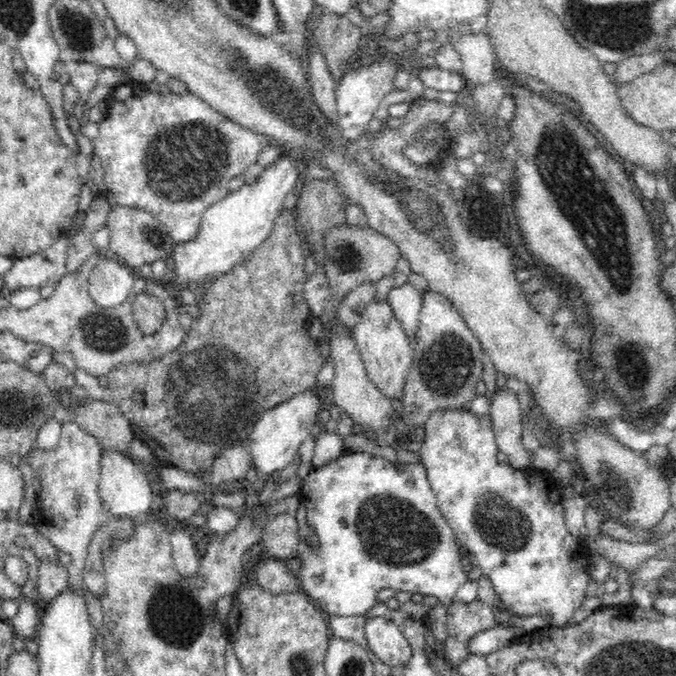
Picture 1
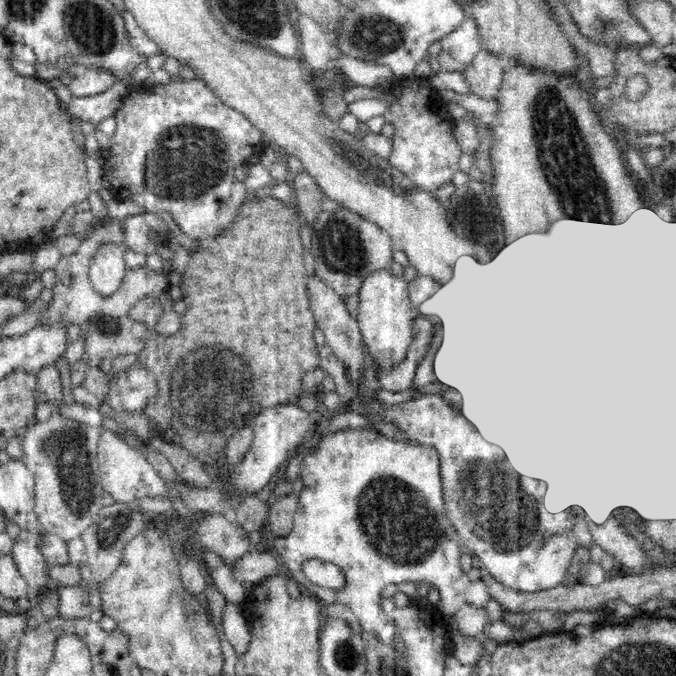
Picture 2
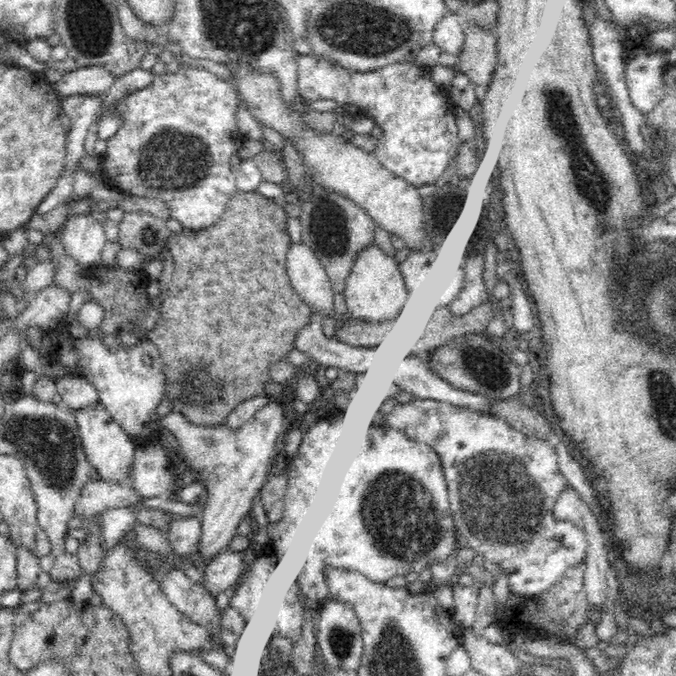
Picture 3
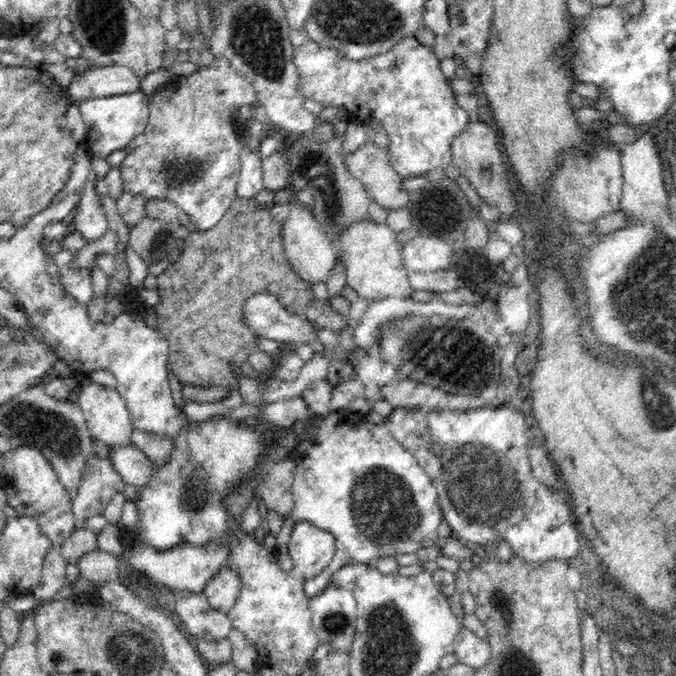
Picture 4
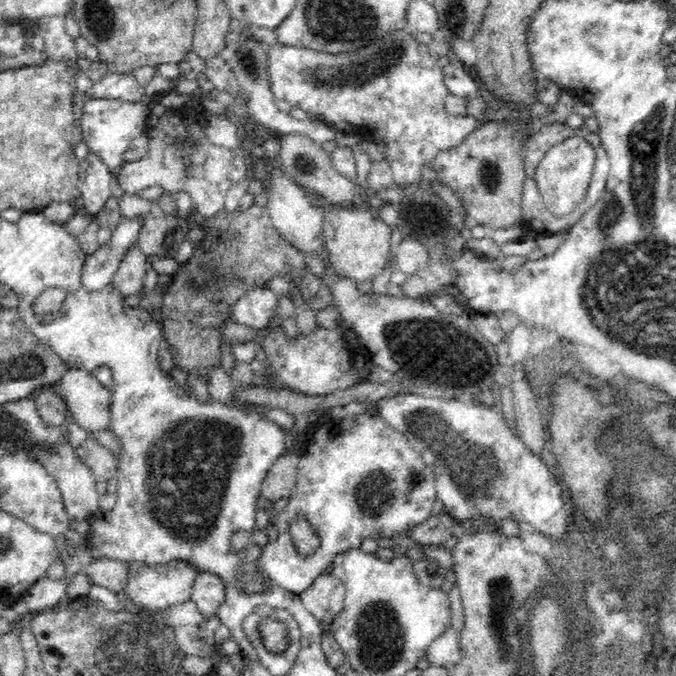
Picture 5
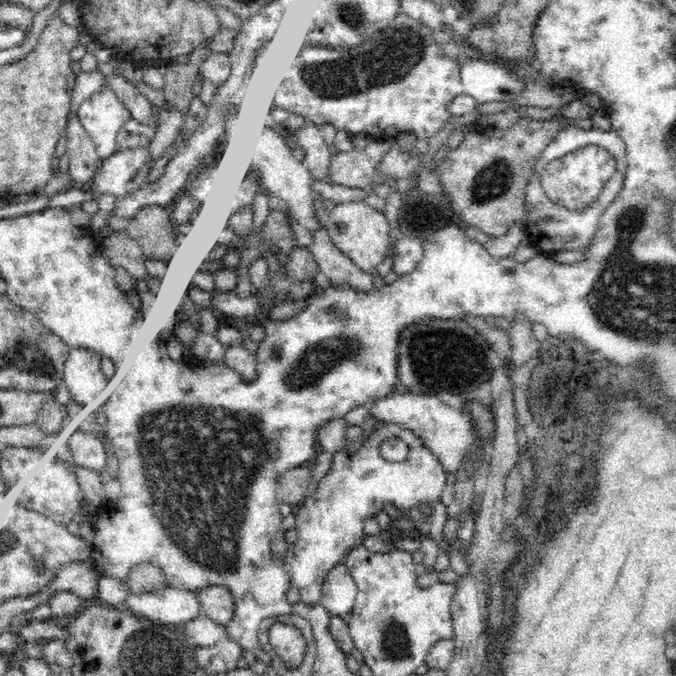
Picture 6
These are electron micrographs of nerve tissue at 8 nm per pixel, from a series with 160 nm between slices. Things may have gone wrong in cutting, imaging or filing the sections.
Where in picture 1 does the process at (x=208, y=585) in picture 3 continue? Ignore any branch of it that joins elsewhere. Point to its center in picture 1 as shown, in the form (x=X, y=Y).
(x=272, y=575)

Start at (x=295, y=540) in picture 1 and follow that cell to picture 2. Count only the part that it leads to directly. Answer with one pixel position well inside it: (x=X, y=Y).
(x=281, y=512)

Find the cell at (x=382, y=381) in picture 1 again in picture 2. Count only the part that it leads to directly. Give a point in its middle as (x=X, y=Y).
(x=385, y=316)

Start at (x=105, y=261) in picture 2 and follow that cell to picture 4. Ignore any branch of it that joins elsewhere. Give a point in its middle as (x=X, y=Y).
(x=91, y=221)

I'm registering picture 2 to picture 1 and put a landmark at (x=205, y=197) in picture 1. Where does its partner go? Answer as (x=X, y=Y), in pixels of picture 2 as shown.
(x=209, y=192)

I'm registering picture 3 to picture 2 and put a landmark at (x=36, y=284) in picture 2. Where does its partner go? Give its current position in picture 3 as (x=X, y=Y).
(x=20, y=277)

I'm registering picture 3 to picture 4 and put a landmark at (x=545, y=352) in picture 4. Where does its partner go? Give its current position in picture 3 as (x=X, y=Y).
(x=558, y=358)

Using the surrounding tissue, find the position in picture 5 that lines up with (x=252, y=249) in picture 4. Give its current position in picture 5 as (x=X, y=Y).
(x=256, y=245)

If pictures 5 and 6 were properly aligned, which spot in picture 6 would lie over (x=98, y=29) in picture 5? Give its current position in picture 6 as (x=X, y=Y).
(x=91, y=24)

